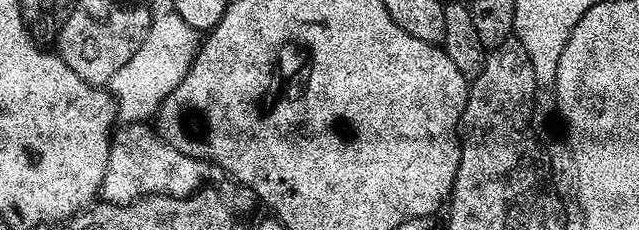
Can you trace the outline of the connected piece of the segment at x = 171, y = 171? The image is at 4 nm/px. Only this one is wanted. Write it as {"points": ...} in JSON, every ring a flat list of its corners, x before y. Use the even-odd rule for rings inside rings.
{"points":[[133,123,112,138,100,196,106,202,127,204,149,194,155,196,192,197,202,188,201,176,207,168,200,157,179,151,148,124]]}

